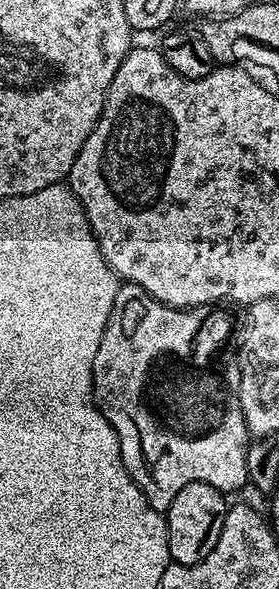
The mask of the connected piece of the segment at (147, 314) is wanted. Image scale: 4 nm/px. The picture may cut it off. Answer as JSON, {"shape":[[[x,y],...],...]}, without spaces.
{"shape":[[[130,283],[120,284],[117,295],[113,299],[113,311],[107,320],[107,330],[105,335],[101,335],[101,347],[97,347],[97,355],[93,359],[91,374],[95,384],[95,404],[105,415],[105,419],[113,427],[113,431],[119,440],[121,447],[121,459],[129,471],[131,478],[137,483],[139,490],[145,495],[145,499],[152,505],[158,513],[166,514],[169,503],[177,499],[177,491],[189,483],[209,483],[209,487],[217,487],[224,495],[232,495],[238,491],[242,485],[248,484],[247,468],[245,459],[247,458],[247,447],[249,444],[249,434],[243,419],[243,408],[239,405],[239,398],[227,386],[227,372],[233,369],[233,349],[227,346],[227,340],[232,340],[231,317],[226,313],[226,308],[212,307],[209,305],[196,305],[193,309],[171,309],[165,303],[153,299],[141,287]]]}

